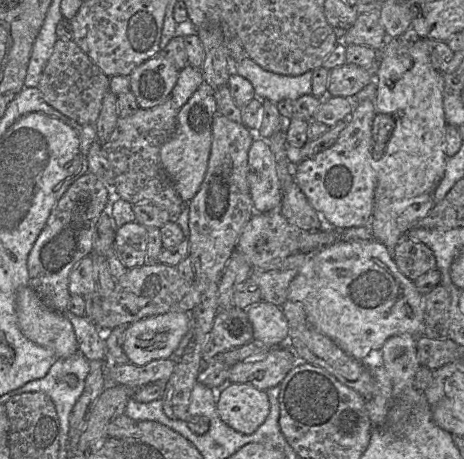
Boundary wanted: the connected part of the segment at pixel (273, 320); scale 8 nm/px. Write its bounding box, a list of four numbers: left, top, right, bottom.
[248,300,290,348]

